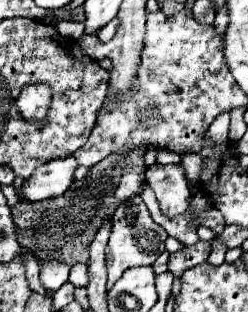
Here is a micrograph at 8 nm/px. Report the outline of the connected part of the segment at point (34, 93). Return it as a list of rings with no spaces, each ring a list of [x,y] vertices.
[[[36,84],[36,86],[26,86],[18,98],[18,108],[22,112],[22,116],[30,122],[36,122],[36,120],[42,120],[46,116],[46,110],[48,110],[48,100],[50,100],[50,90],[42,84]]]

